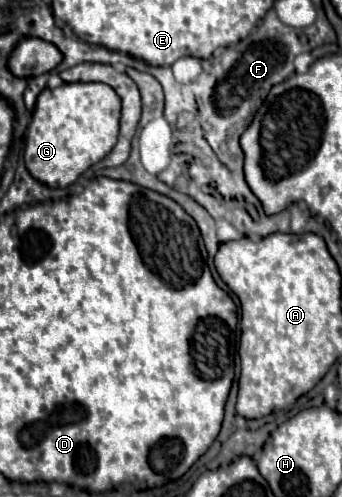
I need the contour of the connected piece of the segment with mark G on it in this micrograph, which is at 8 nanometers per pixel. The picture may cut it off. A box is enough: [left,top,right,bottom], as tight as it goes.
[24,83,122,187]

